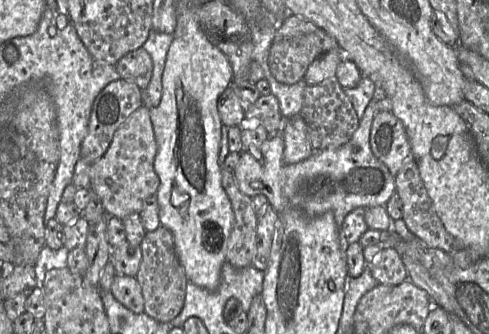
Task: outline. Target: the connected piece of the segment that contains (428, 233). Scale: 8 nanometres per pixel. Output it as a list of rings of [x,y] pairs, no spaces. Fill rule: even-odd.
[[[410,157],[404,163],[399,173],[395,176],[395,190],[395,193],[398,194],[402,200],[402,219],[410,232],[423,240],[428,246],[442,249],[450,254],[464,249],[462,243],[445,229],[441,219],[437,215],[421,179],[418,166],[414,158]]]

